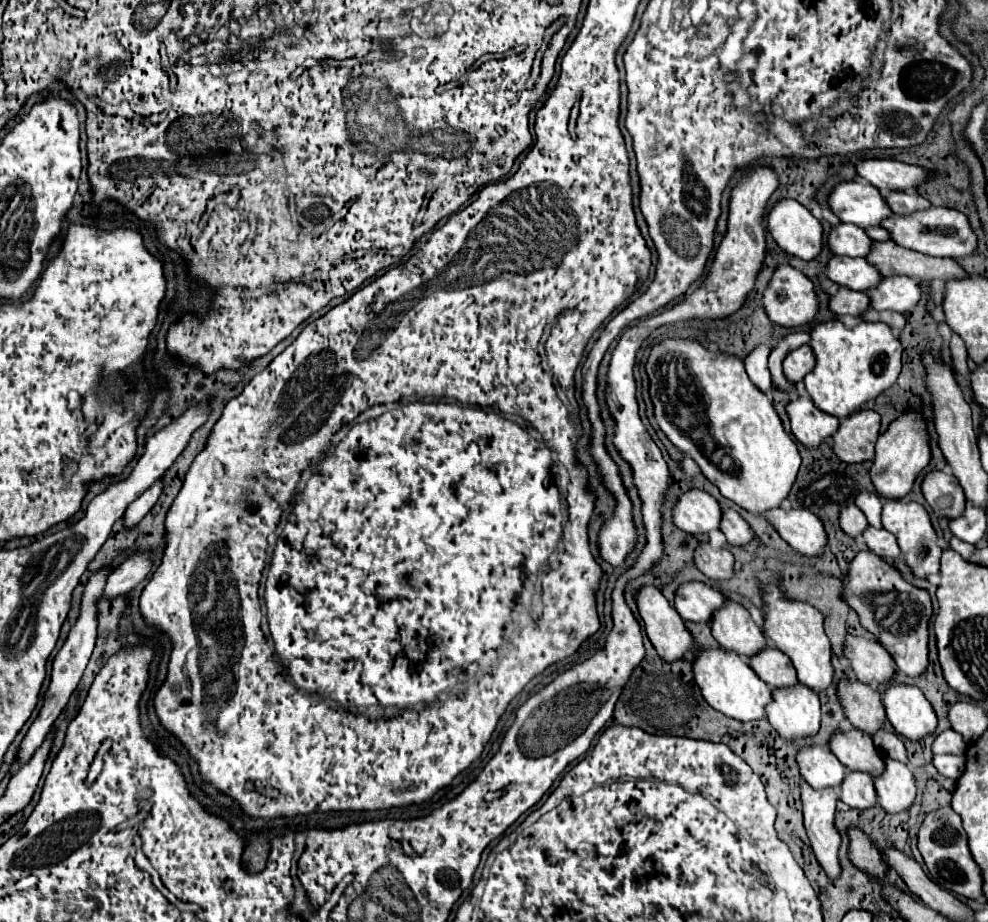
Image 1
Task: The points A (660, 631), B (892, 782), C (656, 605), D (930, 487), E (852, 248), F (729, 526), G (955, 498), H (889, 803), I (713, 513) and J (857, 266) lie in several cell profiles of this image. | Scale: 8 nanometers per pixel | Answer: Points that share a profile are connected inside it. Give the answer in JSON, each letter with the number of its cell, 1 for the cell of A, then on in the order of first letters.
{"A":1,"B":2,"C":1,"D":3,"E":4,"F":5,"G":3,"H":2,"I":6,"J":7}

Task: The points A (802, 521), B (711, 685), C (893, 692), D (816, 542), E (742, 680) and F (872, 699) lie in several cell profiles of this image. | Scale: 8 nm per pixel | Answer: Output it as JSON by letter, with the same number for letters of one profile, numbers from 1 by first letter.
{"A":1,"B":2,"C":3,"D":1,"E":2,"F":4}

